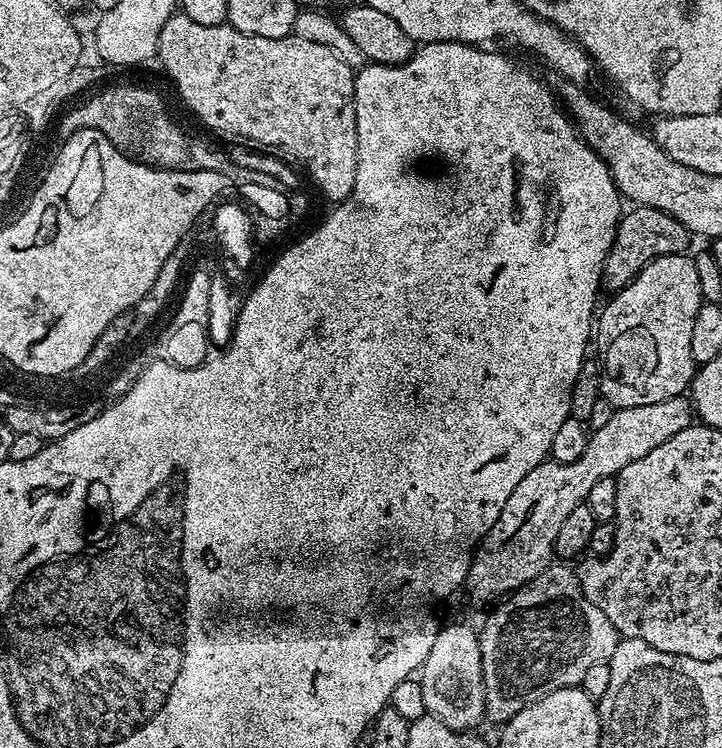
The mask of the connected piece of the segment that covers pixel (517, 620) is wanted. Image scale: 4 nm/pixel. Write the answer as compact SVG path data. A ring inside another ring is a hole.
M553 562L538 578L523 584L511 593L484 620L484 629L479 629L480 649L482 650L482 674L484 675L484 715L496 726L507 724L514 714L518 714L527 704L538 702L546 694L559 688L574 688L583 685L586 670L595 664L607 664L614 654L616 643L622 638L620 633L586 598L580 589L580 578L572 572L567 563Z

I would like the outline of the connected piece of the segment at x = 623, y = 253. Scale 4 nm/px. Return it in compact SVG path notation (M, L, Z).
M632 206L621 215L620 224L614 234L614 242L610 246L610 254L606 254L606 262L602 270L602 288L605 293L615 294L622 291L654 258L659 256L678 256L685 251L690 241L690 234L678 218L666 214L662 210Z

